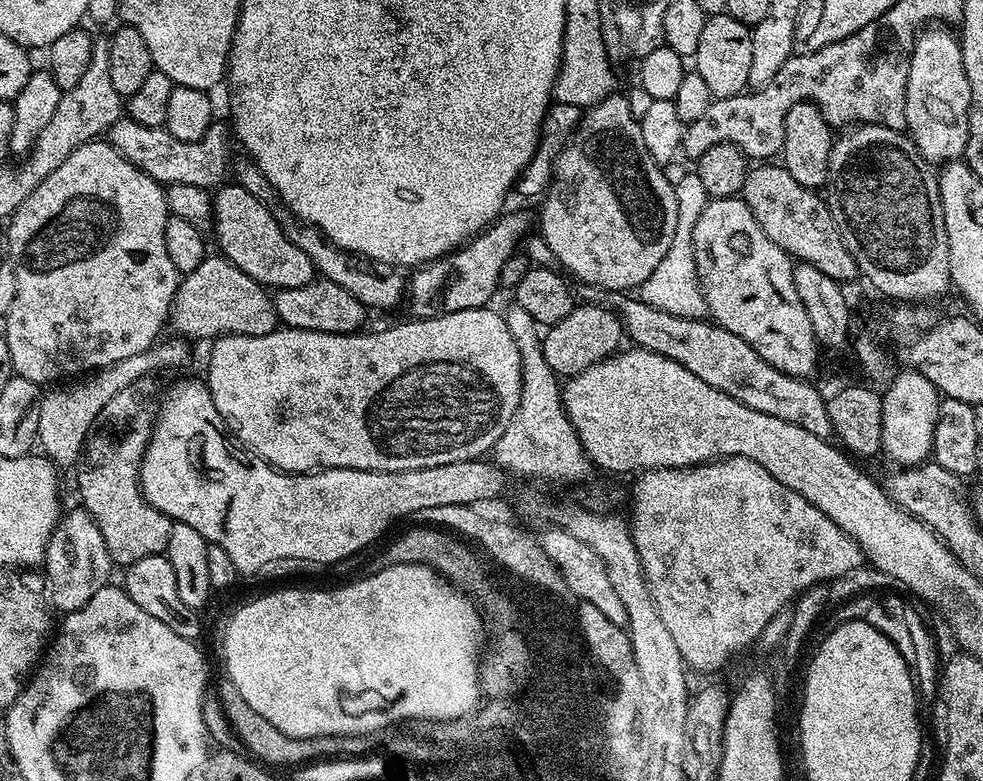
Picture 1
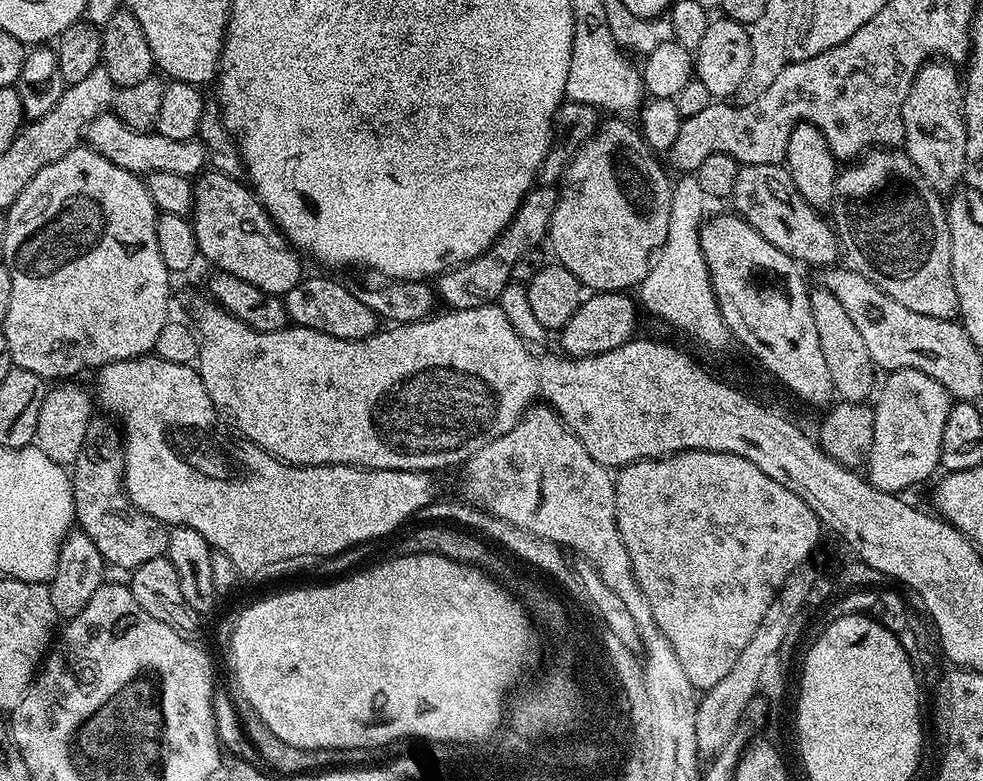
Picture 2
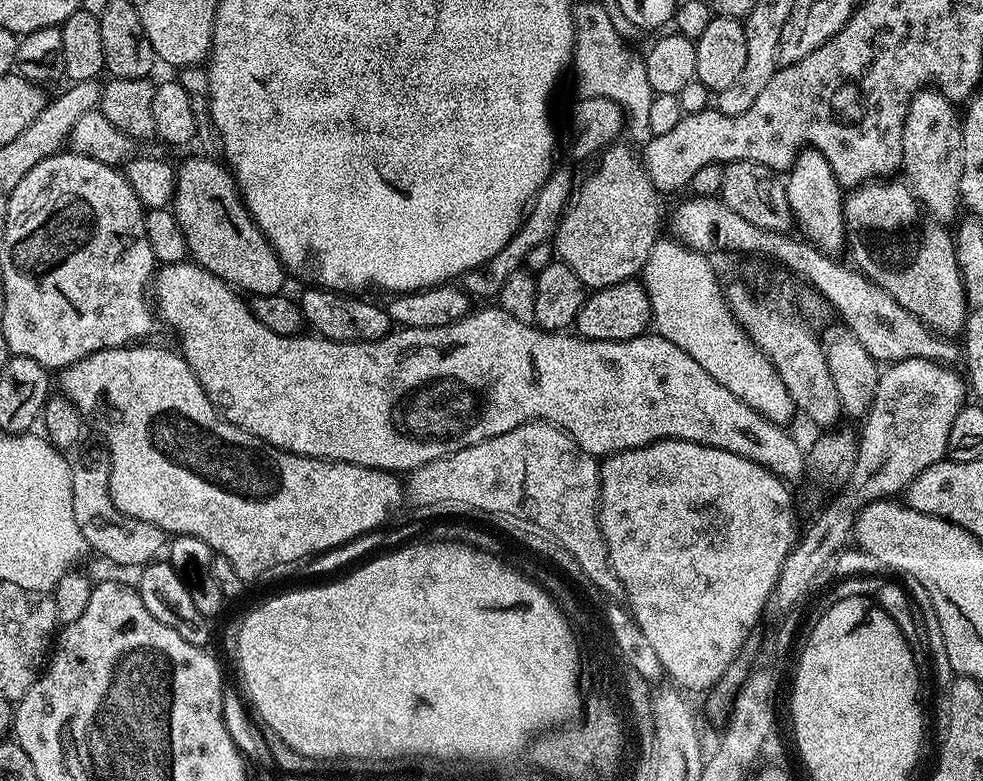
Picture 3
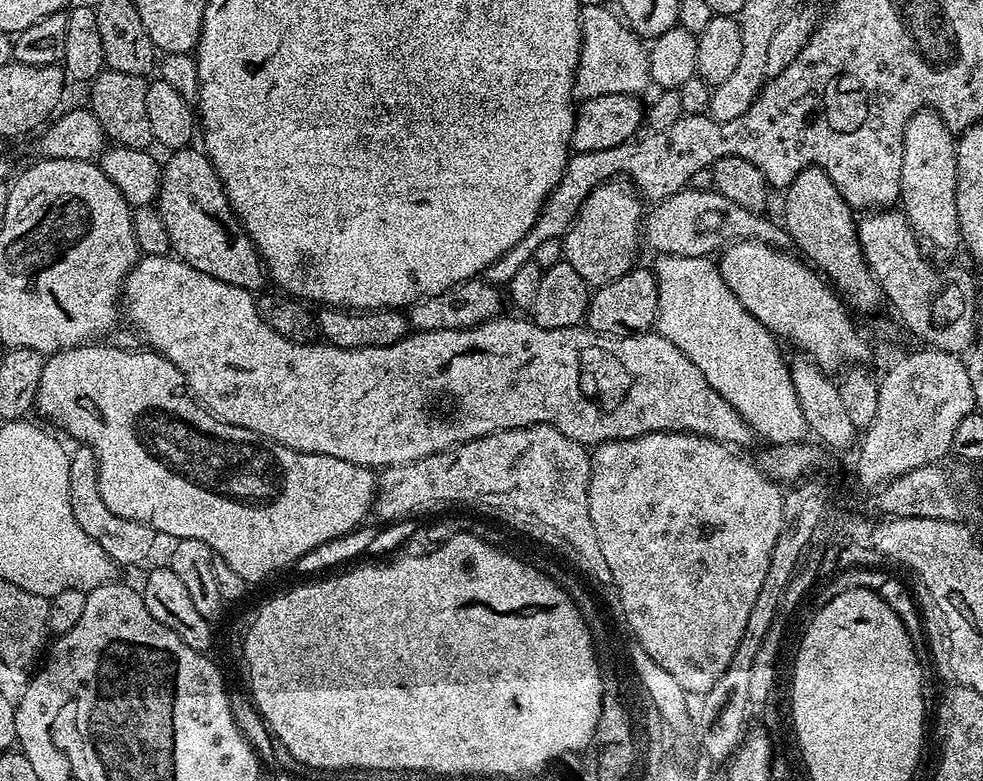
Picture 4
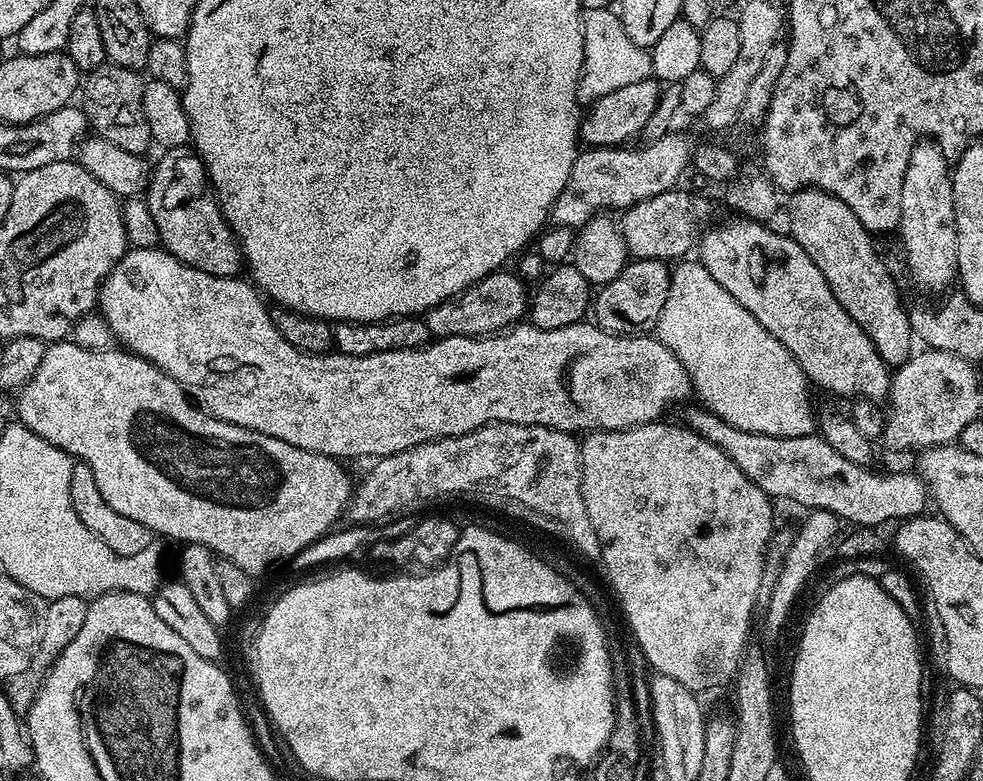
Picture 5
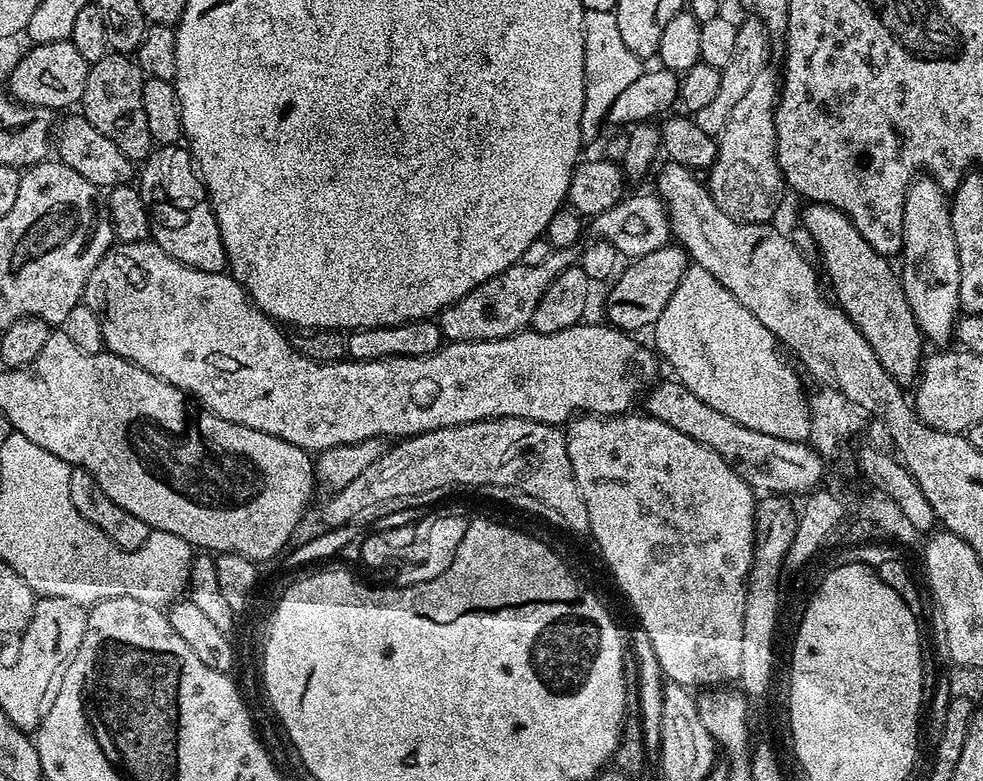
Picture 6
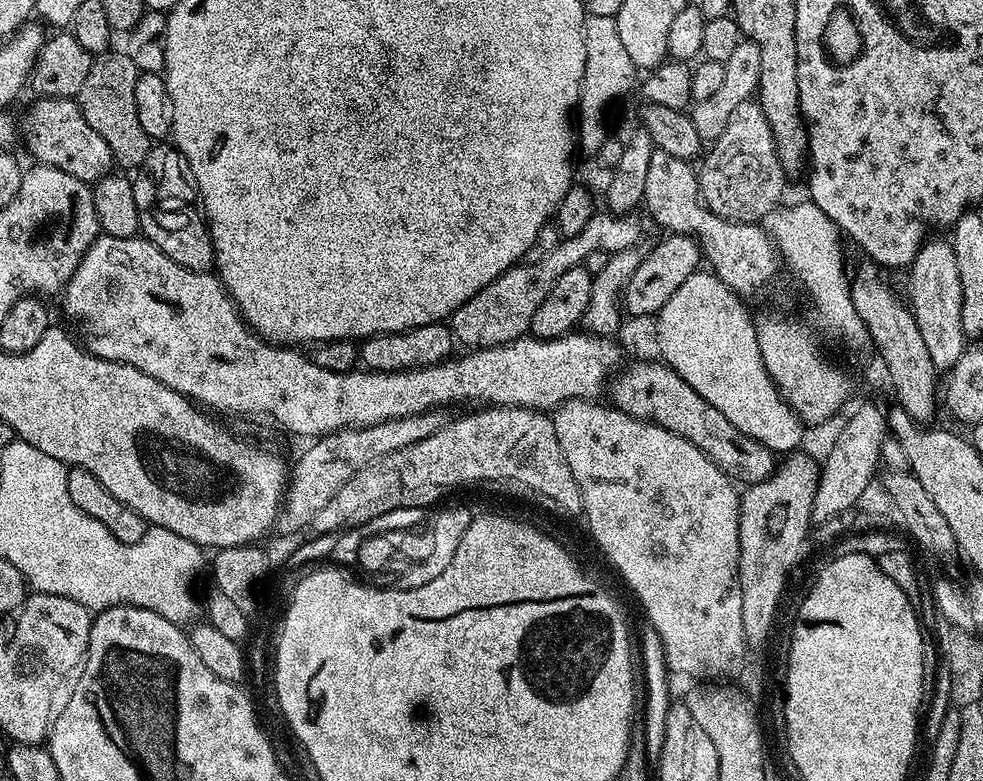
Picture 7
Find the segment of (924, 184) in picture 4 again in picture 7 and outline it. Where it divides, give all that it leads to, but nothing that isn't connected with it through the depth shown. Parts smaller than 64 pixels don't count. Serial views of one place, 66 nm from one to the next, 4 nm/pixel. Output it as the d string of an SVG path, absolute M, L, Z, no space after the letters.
M925 239L906 275L906 300L912 317L918 322L918 334L922 334L926 350L930 350L930 362L934 362L937 373L946 374L966 350L966 337L962 330L962 281L958 278L958 258L954 258L951 243L947 239Z

